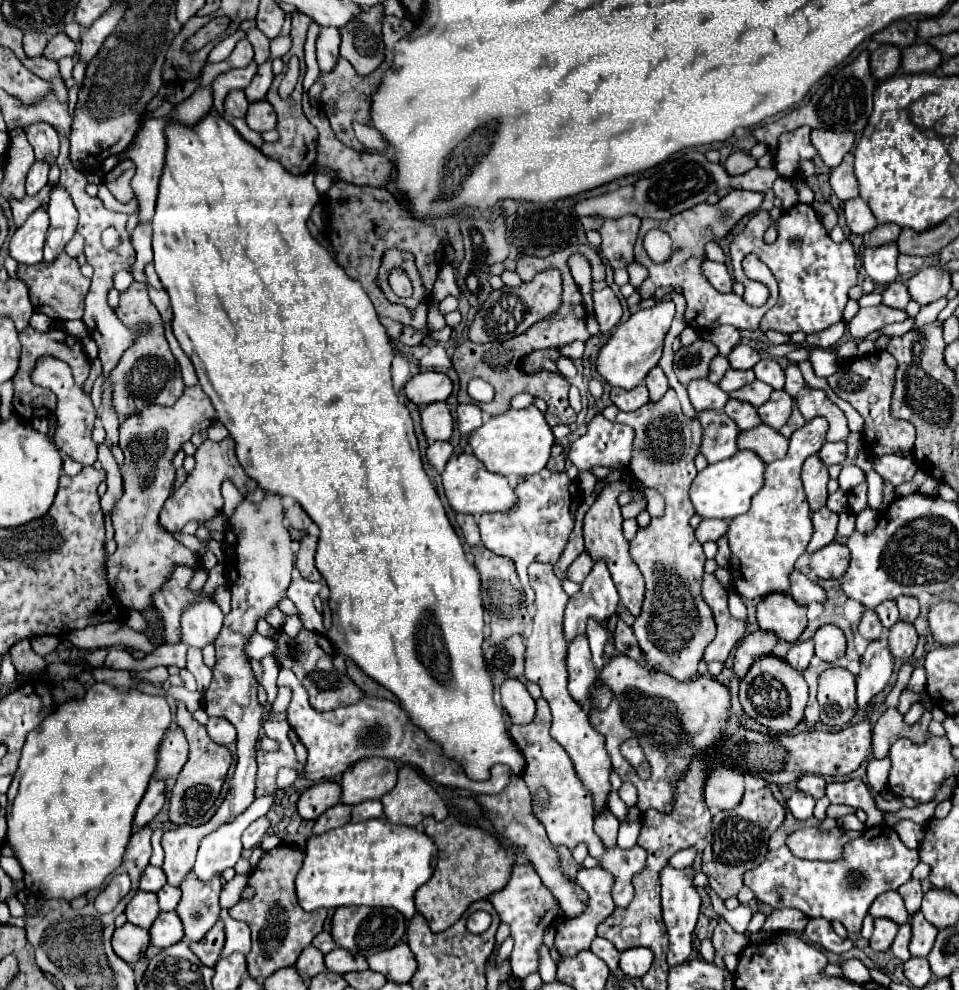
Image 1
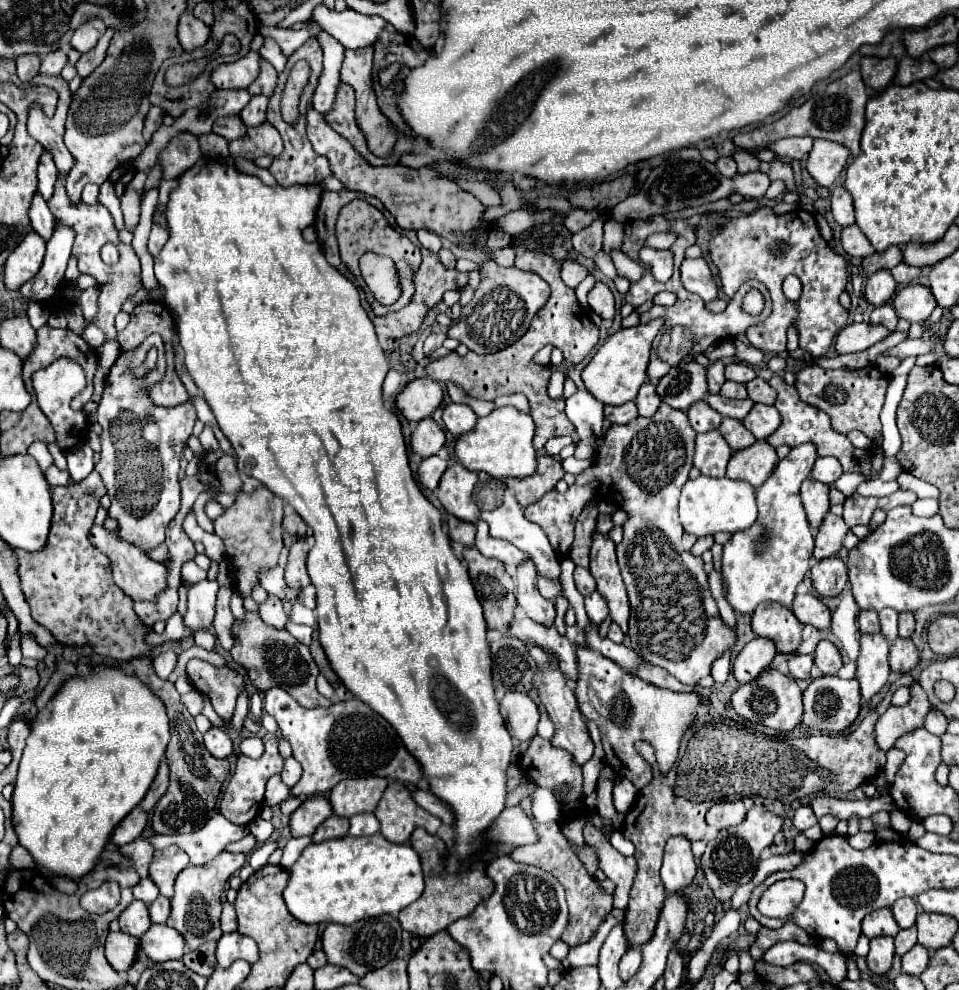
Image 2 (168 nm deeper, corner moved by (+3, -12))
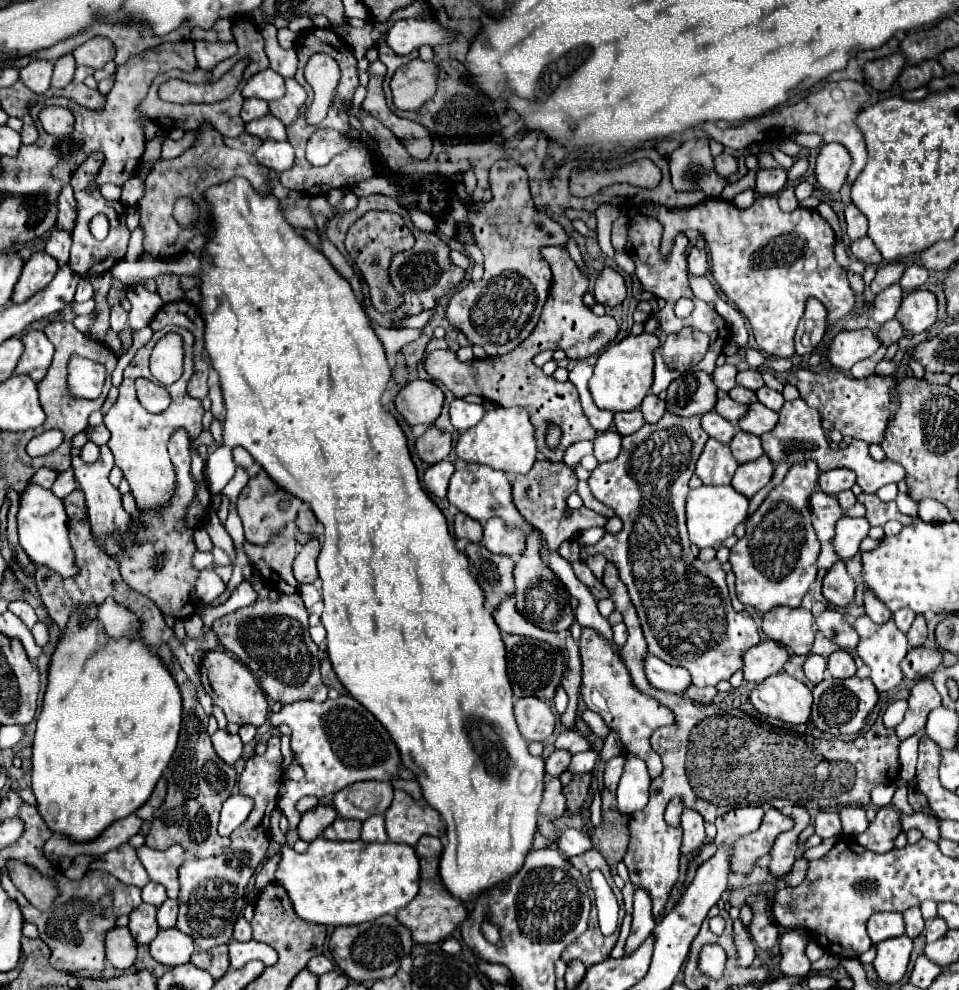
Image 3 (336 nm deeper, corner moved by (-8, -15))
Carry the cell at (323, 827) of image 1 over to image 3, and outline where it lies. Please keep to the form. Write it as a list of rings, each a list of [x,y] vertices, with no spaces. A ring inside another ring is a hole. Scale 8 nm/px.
[[[338,817],[326,831],[324,837],[332,841],[358,841],[360,839],[362,821],[358,819],[342,819]]]

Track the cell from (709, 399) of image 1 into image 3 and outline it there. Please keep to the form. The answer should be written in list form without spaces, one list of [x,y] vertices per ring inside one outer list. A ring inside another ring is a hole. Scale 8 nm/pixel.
[[[710,411],[710,413],[706,413],[704,417],[702,417],[702,429],[710,435],[710,437],[714,437],[716,441],[720,441],[720,443],[730,443],[732,441],[732,437],[734,437],[734,433],[736,433],[736,429],[734,429],[734,425],[730,423],[730,421],[726,421],[724,417],[720,417],[716,411]]]

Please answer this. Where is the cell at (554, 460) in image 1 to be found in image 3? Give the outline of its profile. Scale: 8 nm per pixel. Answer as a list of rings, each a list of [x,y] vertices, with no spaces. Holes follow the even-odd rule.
[[[544,459],[536,461],[534,467],[530,469],[530,473],[526,475],[516,475],[512,479],[512,499],[514,499],[514,507],[518,507],[518,513],[536,529],[542,531],[546,543],[550,549],[558,549],[562,541],[570,539],[576,529],[590,529],[590,527],[604,527],[606,525],[606,517],[590,511],[590,509],[580,509],[580,511],[568,511],[566,499],[570,493],[576,491],[576,483],[578,477],[574,473],[572,467],[564,465],[564,463],[544,463]]]

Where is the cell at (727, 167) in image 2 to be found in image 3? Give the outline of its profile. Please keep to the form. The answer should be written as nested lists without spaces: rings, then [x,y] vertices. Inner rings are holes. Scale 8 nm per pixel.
[[[722,153],[722,155],[714,157],[714,169],[716,169],[716,173],[720,173],[722,177],[726,177],[726,175],[736,173],[736,171],[738,171],[738,165],[736,165],[736,159],[734,159],[732,155]]]

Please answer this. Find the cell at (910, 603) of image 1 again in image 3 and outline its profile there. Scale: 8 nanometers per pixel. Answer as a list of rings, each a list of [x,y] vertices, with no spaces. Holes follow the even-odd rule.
[[[916,615],[914,623],[912,623],[910,631],[908,631],[908,643],[910,643],[910,647],[920,647],[920,645],[924,645],[926,637],[928,637],[926,621],[924,621],[922,615]]]

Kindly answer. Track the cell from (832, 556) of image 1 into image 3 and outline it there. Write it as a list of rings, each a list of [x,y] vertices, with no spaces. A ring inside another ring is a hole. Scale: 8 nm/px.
[[[842,561],[834,563],[826,573],[822,583],[822,595],[834,607],[846,607],[854,601],[854,579],[850,577]]]

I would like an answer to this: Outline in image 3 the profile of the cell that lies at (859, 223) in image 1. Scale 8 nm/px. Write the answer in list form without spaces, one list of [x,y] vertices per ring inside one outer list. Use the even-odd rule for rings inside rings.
[[[868,237],[854,241],[854,243],[850,245],[850,251],[852,251],[852,255],[854,255],[858,261],[862,261],[862,263],[866,263],[866,265],[880,265],[880,263],[882,263],[880,251],[874,247],[874,243],[872,243]]]

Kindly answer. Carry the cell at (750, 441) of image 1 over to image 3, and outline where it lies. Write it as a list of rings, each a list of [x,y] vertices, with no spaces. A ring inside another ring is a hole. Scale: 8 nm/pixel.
[[[762,455],[760,459],[752,461],[752,463],[746,463],[746,465],[740,465],[732,477],[732,487],[746,495],[748,499],[752,499],[774,475],[774,463]]]

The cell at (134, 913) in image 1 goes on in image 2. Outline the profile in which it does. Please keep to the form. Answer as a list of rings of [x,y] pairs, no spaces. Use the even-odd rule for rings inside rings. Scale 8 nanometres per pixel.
[[[133,900],[123,910],[123,914],[119,916],[119,924],[121,924],[121,932],[131,934],[135,938],[141,938],[149,930],[149,926],[151,926],[147,904],[143,904],[139,900]]]

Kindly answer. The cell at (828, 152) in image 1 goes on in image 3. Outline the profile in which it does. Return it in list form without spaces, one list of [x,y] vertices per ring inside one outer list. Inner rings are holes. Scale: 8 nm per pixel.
[[[826,143],[820,149],[820,155],[816,159],[816,181],[826,191],[840,191],[840,187],[846,181],[846,173],[850,169],[850,153],[838,145],[838,143]]]

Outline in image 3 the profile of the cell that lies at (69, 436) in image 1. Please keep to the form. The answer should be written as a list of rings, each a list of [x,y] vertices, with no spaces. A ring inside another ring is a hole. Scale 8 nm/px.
[[[72,357],[68,365],[68,389],[74,397],[96,399],[106,381],[106,367],[84,357]]]

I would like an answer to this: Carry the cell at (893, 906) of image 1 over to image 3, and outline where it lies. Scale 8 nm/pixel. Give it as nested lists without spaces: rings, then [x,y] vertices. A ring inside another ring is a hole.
[[[874,913],[868,919],[868,935],[874,945],[878,945],[884,939],[904,935],[902,913]]]

